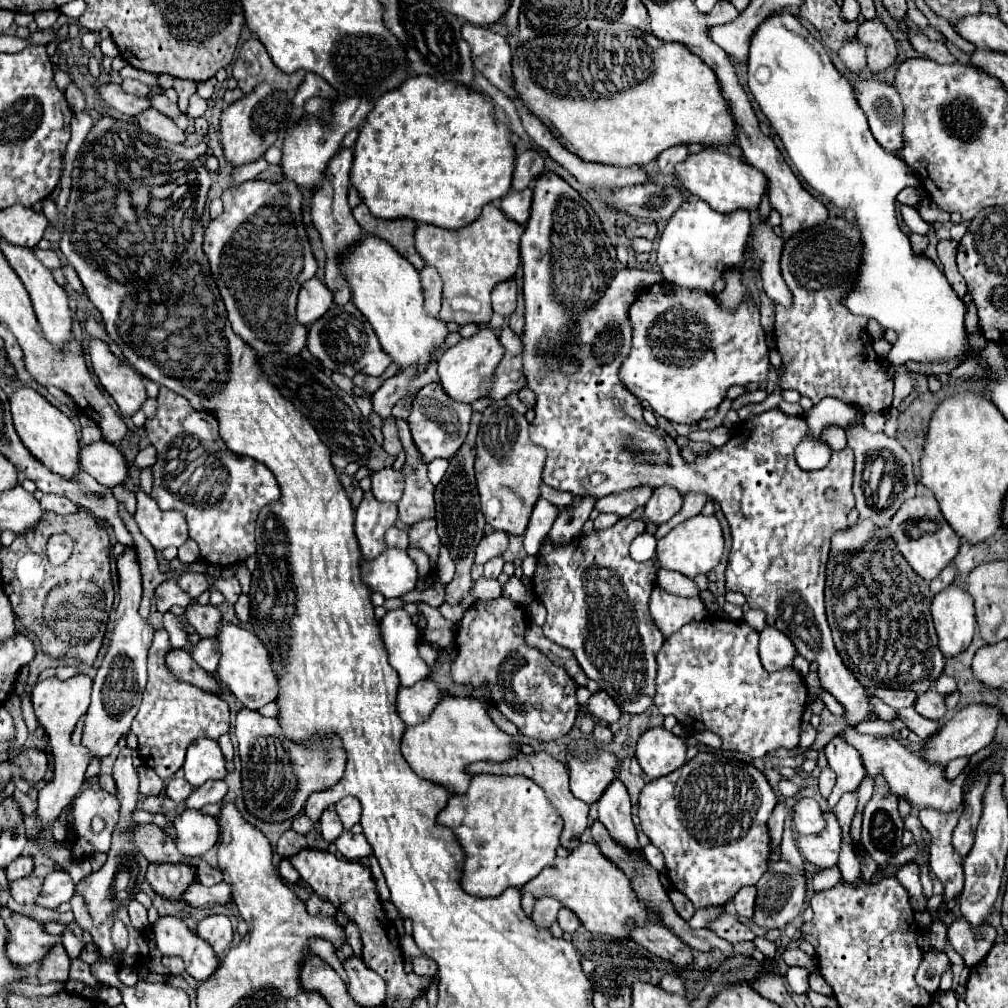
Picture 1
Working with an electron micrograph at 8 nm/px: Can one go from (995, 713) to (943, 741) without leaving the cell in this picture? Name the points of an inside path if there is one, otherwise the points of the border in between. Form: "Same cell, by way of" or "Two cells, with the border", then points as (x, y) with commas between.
Same cell, by way of (969, 722)

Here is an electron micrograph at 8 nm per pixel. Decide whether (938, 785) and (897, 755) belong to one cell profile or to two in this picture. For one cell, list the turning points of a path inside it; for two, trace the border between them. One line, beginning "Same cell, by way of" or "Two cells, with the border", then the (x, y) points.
Same cell, by way of (906, 774)

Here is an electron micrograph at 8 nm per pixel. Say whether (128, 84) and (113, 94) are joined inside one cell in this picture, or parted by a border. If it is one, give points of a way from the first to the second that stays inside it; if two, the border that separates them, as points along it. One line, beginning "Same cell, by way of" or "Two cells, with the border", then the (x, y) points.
Two cells, with the border (120, 85), (123, 88), (123, 91), (126, 91), (127, 93), (132, 93), (133, 95), (138, 95), (142, 98), (146, 97), (147, 95)

